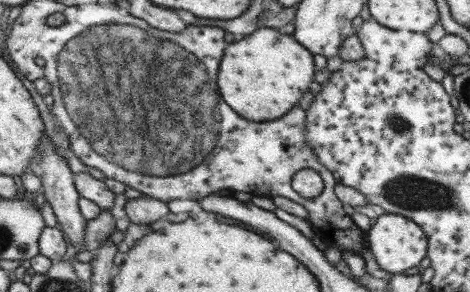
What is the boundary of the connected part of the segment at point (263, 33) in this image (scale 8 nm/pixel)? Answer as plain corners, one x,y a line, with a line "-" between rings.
260,28
225,48
219,68
219,90
236,114
252,122
272,122
288,114
314,82
315,59
295,37
274,28

